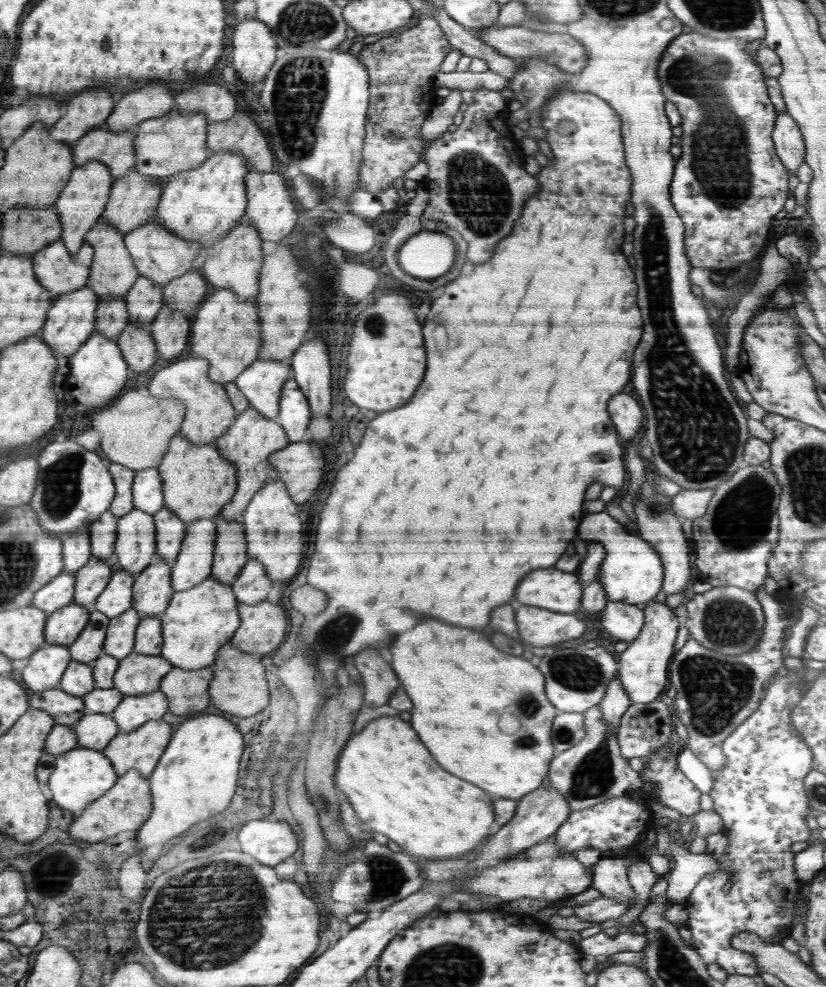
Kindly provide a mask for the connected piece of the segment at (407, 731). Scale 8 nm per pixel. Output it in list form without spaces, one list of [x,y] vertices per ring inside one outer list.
[[[398,716],[371,720],[360,732],[350,736],[336,764],[334,785],[346,795],[362,823],[366,823],[373,832],[394,840],[413,856],[427,860],[460,858],[494,833],[494,798],[490,798],[491,794],[440,768],[410,724],[402,722]]]

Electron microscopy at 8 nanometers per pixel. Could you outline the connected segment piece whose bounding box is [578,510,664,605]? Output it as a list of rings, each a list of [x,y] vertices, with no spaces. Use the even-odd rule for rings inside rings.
[[[606,511],[590,513],[578,528],[582,540],[598,540],[606,547],[606,558],[600,564],[600,581],[608,601],[626,601],[633,605],[655,601],[662,588],[664,567],[660,555],[649,542],[632,534]]]

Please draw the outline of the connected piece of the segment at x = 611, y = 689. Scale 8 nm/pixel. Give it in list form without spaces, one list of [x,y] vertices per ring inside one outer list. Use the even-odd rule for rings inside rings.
[[[617,676],[613,682],[610,682],[604,698],[598,703],[602,720],[606,722],[608,730],[617,734],[620,726],[621,716],[628,710],[631,705],[630,698],[622,689]]]

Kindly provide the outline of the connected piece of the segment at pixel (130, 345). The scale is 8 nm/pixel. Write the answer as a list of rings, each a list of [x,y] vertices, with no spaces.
[[[128,324],[116,341],[122,351],[122,357],[136,372],[148,370],[156,362],[157,348],[149,327]]]

